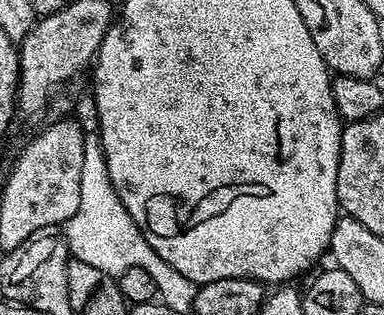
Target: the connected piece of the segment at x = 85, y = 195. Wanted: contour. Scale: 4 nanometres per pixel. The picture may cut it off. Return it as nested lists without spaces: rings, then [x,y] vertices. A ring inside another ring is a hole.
[[[97,132],[85,134],[84,163],[82,182],[80,183],[80,205],[76,213],[64,224],[64,236],[69,256],[75,261],[83,261],[91,267],[97,267],[115,279],[128,267],[144,267],[148,275],[152,275],[152,283],[156,283],[159,296],[186,295],[192,290],[192,283],[172,267],[148,243],[142,228],[128,215],[124,203],[110,186],[110,176],[106,170],[106,160],[102,154],[102,144],[98,142]]]

